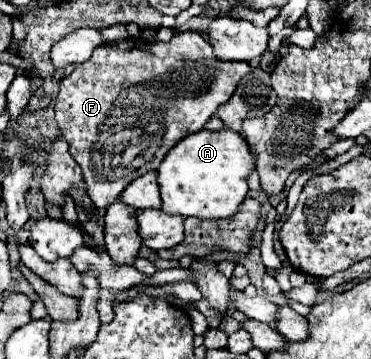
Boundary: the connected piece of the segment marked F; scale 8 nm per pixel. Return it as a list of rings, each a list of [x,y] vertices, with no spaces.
[[[197,32],[175,34],[169,42],[121,40],[101,44],[87,62],[75,64],[73,72],[61,80],[61,90],[55,100],[55,122],[69,142],[69,154],[81,166],[87,196],[93,204],[97,208],[113,204],[131,180],[145,172],[155,172],[165,154],[181,138],[201,130],[217,108],[233,96],[237,84],[253,66],[255,62],[233,64],[217,60],[211,44]]]

